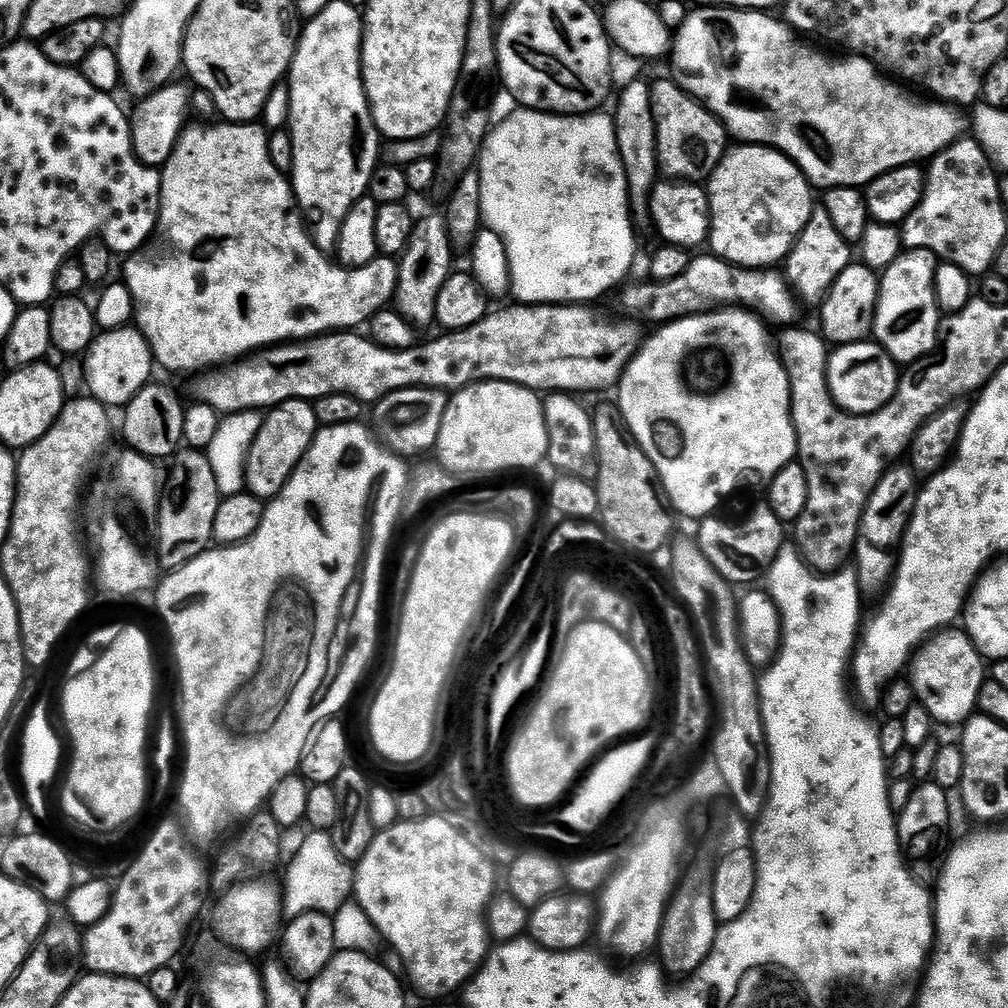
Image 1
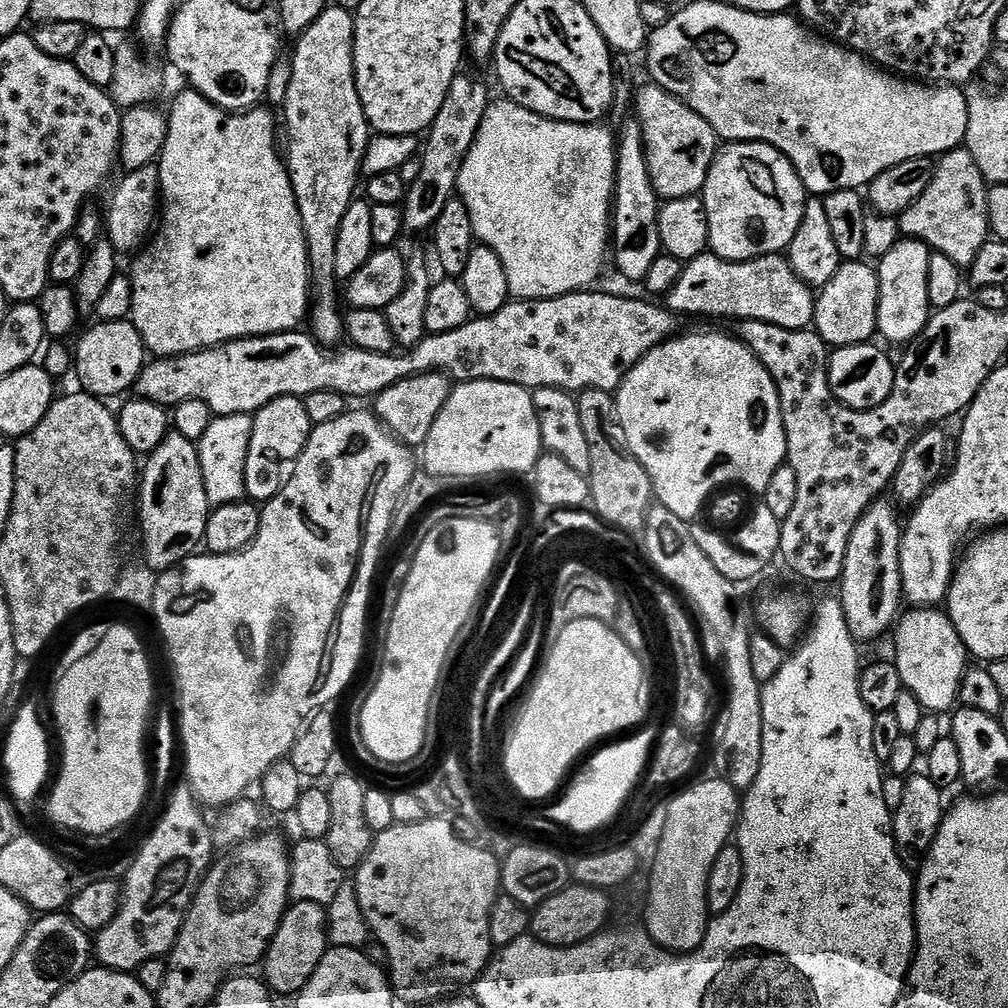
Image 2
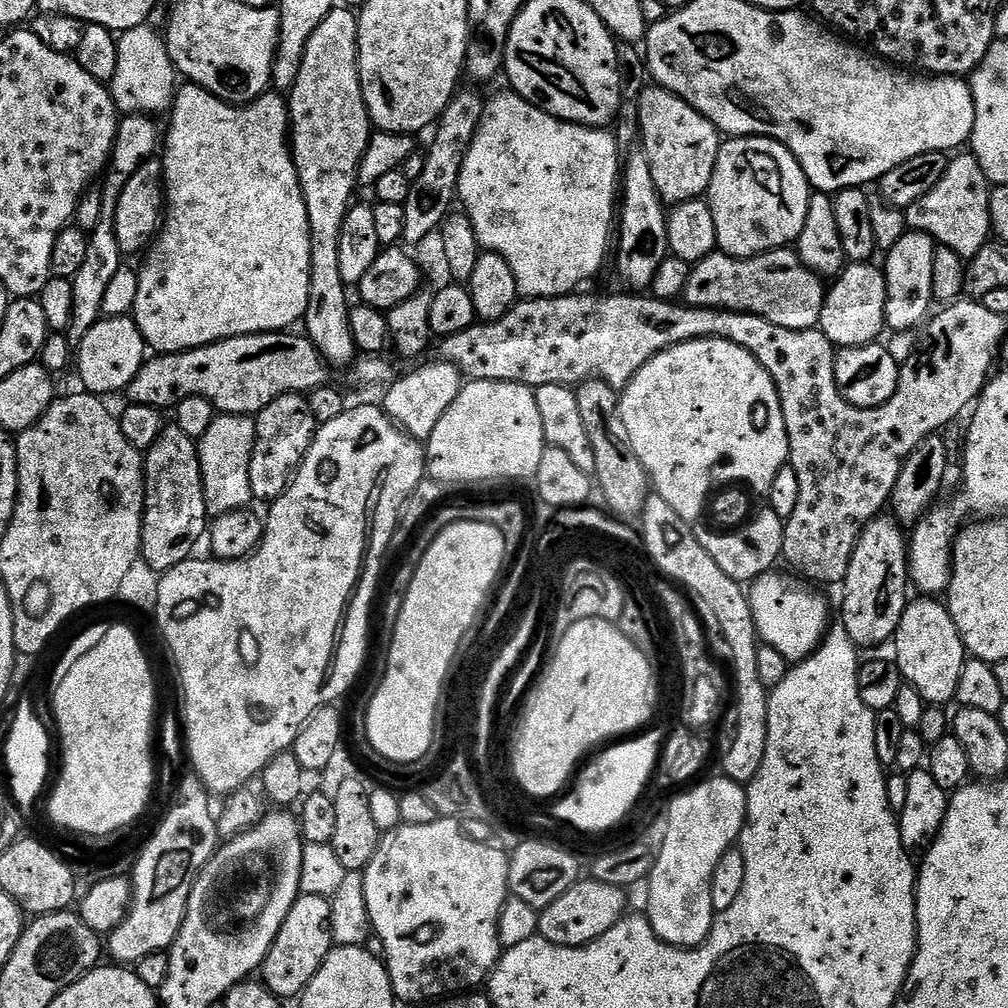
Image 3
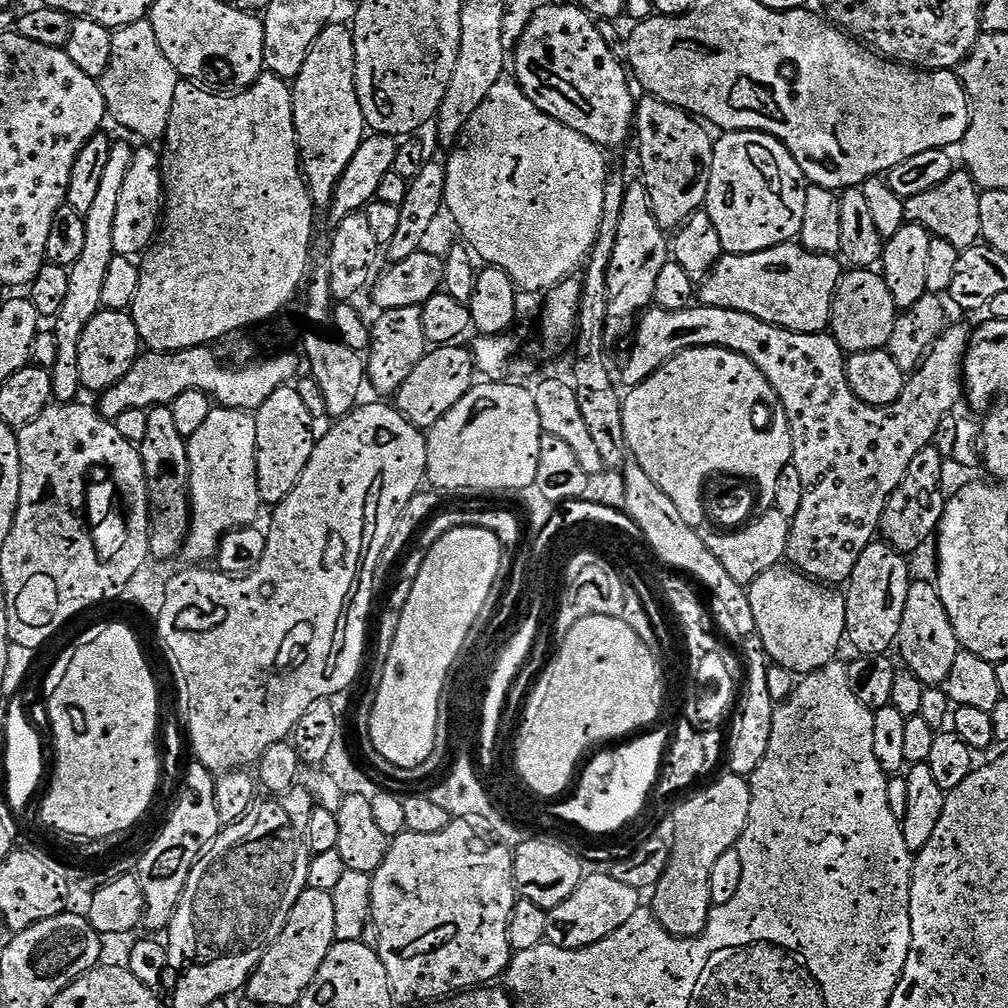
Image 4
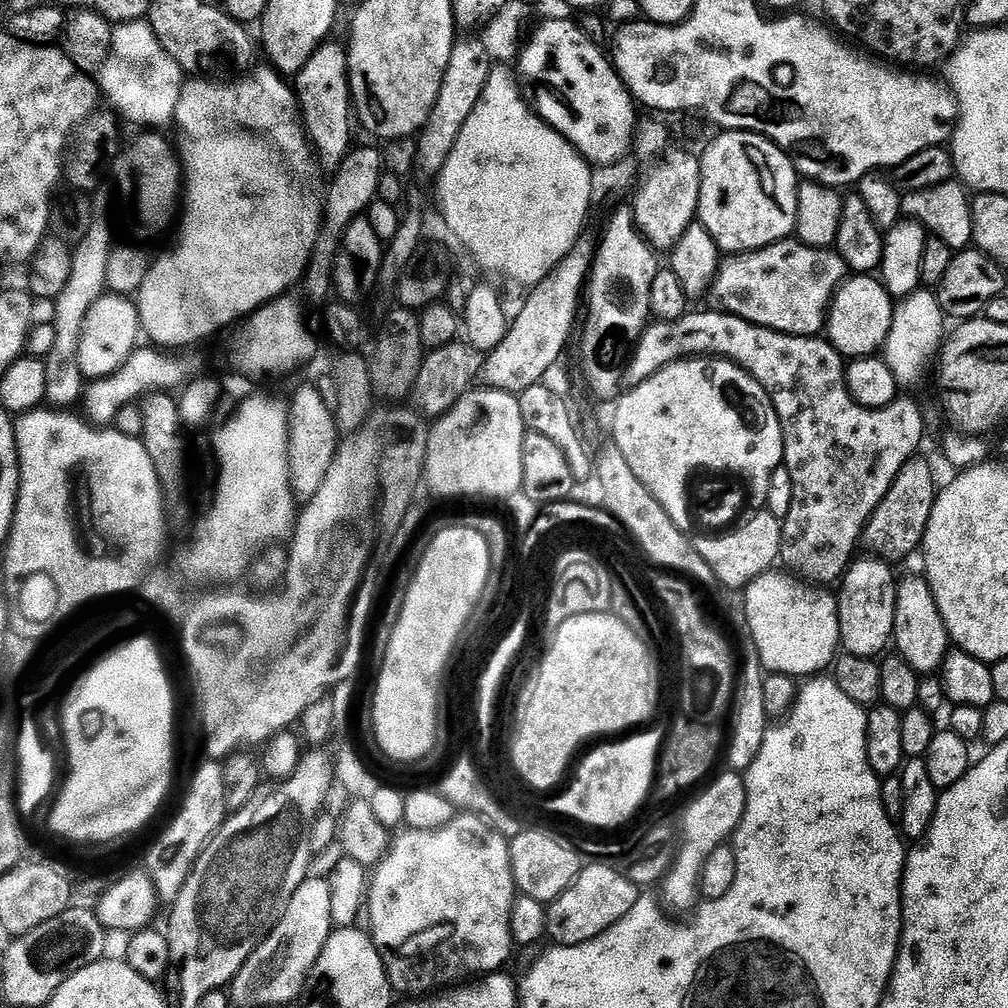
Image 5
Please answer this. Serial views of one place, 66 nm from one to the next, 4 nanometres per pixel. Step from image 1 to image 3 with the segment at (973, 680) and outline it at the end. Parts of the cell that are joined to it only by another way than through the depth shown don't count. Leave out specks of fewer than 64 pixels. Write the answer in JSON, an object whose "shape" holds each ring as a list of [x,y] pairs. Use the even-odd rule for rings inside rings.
{"shape":[[[936,598],[909,599],[902,614],[902,622],[894,637],[896,644],[895,667],[905,685],[916,688],[921,698],[929,705],[947,705],[955,701],[958,678],[962,678],[962,666],[966,659],[966,649],[954,626],[954,618],[948,612],[947,603]]]}

